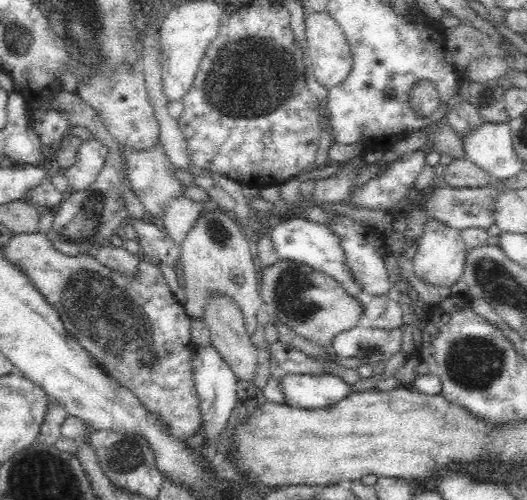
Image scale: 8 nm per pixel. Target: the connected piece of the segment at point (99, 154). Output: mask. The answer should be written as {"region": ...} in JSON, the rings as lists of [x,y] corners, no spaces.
{"region":[[[98,139],[83,140],[75,163],[59,170],[67,177],[67,185],[71,193],[91,187],[108,157],[108,147],[105,147]]]}

